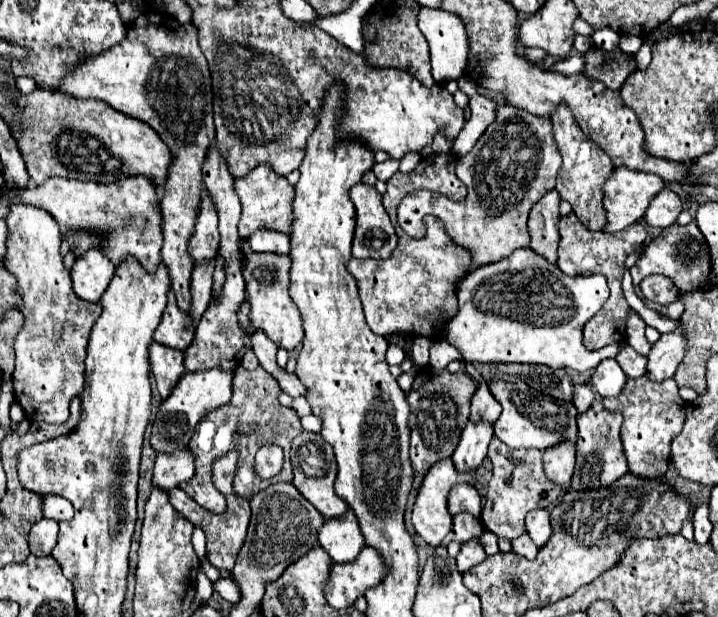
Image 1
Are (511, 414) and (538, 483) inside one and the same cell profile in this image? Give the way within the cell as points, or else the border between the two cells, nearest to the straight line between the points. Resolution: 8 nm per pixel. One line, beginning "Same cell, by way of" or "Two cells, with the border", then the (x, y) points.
Two cells, with the border (495, 437), (499, 438), (502, 442), (504, 442), (504, 444), (510, 446), (510, 448), (527, 448), (538, 449), (543, 451)

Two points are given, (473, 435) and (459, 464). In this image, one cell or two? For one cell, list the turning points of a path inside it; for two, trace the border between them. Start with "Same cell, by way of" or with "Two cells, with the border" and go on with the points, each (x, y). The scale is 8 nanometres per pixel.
Same cell, by way of (459, 458)

